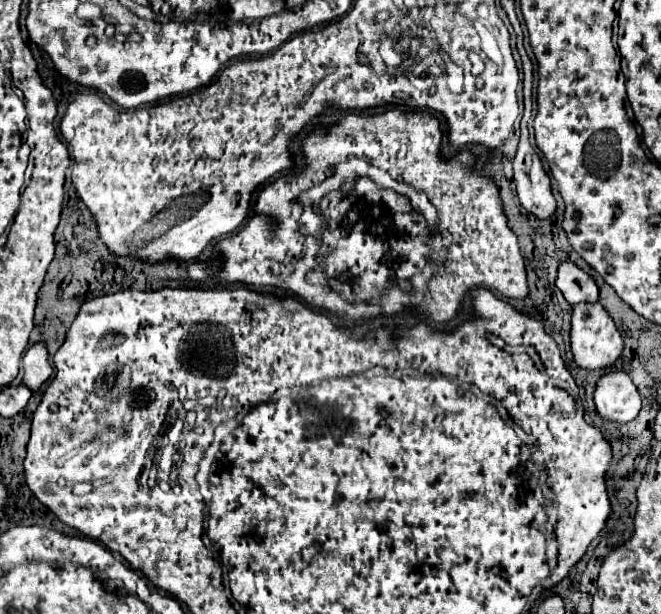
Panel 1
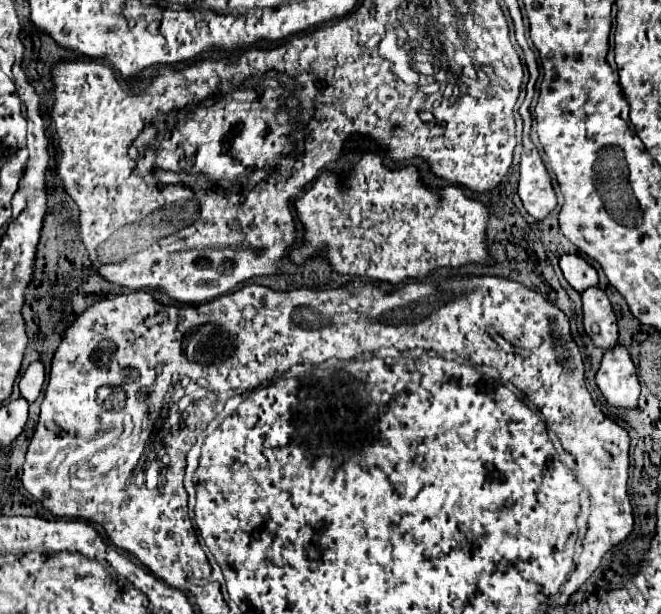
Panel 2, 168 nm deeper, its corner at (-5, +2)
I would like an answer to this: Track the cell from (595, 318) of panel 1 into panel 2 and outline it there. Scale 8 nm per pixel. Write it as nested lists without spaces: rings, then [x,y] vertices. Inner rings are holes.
[[[588,288],[582,292],[582,310],[584,310],[584,330],[600,350],[612,350],[618,344],[616,314],[612,312],[610,300],[604,290]]]

